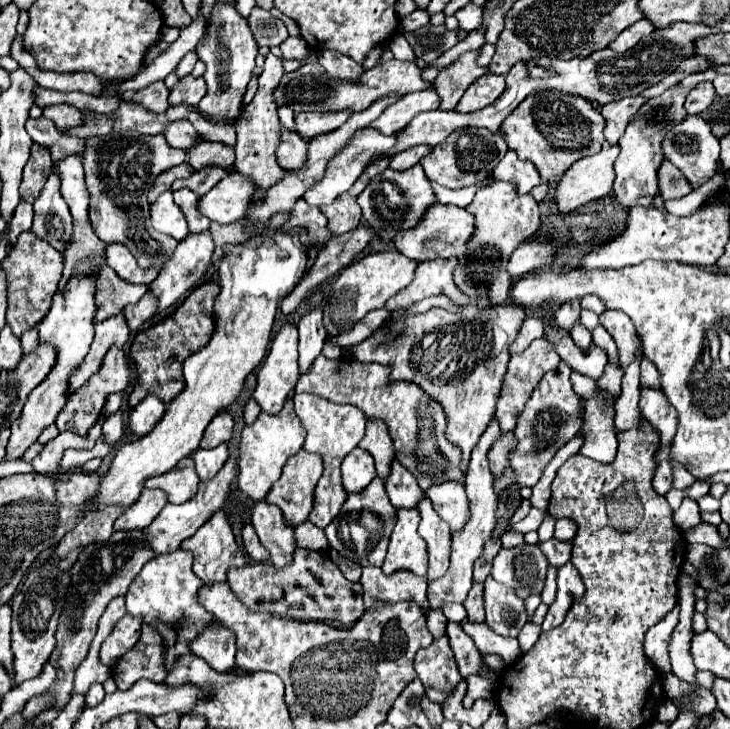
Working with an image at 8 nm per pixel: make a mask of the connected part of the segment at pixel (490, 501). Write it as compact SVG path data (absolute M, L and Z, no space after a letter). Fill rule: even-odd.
M495 419L491 421L491 425L487 427L487 431L483 433L483 439L475 445L473 453L471 453L471 463L469 463L469 473L465 477L465 493L469 499L469 521L459 529L451 533L451 565L447 569L447 575L443 575L443 579L437 579L435 583L429 583L427 587L427 597L429 597L429 607L435 611L441 611L445 603L463 603L469 589L471 589L471 575L473 575L473 563L475 559L481 555L483 551L483 543L489 539L491 535L491 527L495 525L495 507L497 507L497 495L493 491L493 475L489 471L489 463L487 463L487 451L491 447L491 443L501 435L499 425L495 423Z

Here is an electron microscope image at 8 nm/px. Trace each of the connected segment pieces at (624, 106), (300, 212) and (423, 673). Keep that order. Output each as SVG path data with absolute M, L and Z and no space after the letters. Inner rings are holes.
M625 97L625 99L619 99L619 101L613 101L613 103L607 103L603 105L601 113L607 121L605 125L605 139L609 143L617 143L619 141L619 135L623 135L625 131L625 123L629 123L635 115L635 111L639 111L639 107L645 103L645 97Z
M303 199L295 203L295 207L289 213L289 219L283 223L279 231L291 231L291 229L299 229L299 237L305 245L313 243L315 239L323 239L325 245L327 239L331 237L331 233L327 231L327 217L317 207L307 205Z
M447 635L435 639L429 647L417 651L415 671L425 687L425 695L431 701L443 703L445 697L461 681Z

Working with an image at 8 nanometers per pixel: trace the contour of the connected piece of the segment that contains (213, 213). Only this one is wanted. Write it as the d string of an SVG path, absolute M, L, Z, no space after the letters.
M229 171L227 177L223 177L207 195L199 197L197 207L199 207L201 215L209 217L211 221L233 223L235 219L241 219L241 217L247 215L247 207L249 207L251 201L253 201L255 189L257 189L257 187L255 187L255 183L253 183L249 177L245 177L245 175L239 173L239 171Z

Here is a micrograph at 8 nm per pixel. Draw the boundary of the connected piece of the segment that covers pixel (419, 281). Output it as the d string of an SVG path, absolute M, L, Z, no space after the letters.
M451 257L451 259L429 259L429 261L419 263L413 283L407 285L403 291L399 291L395 297L391 297L389 303L395 303L395 311L397 311L397 309L405 309L411 303L421 301L425 297L447 295L457 305L473 303L473 305L479 305L479 307L489 307L489 303L485 299L471 299L457 289L457 285L453 283L455 265L457 265L455 257Z

